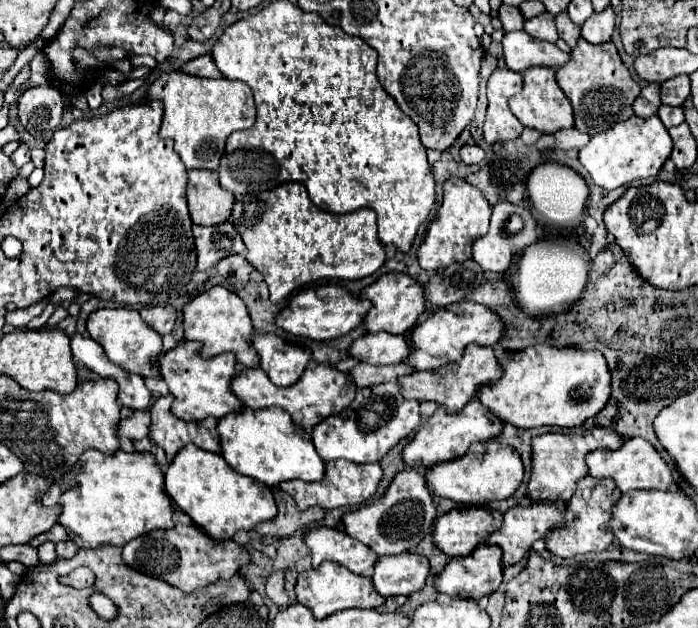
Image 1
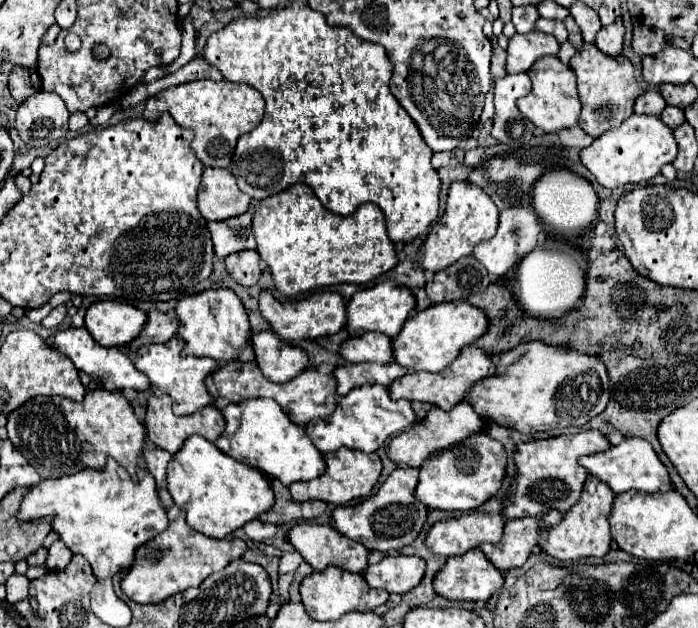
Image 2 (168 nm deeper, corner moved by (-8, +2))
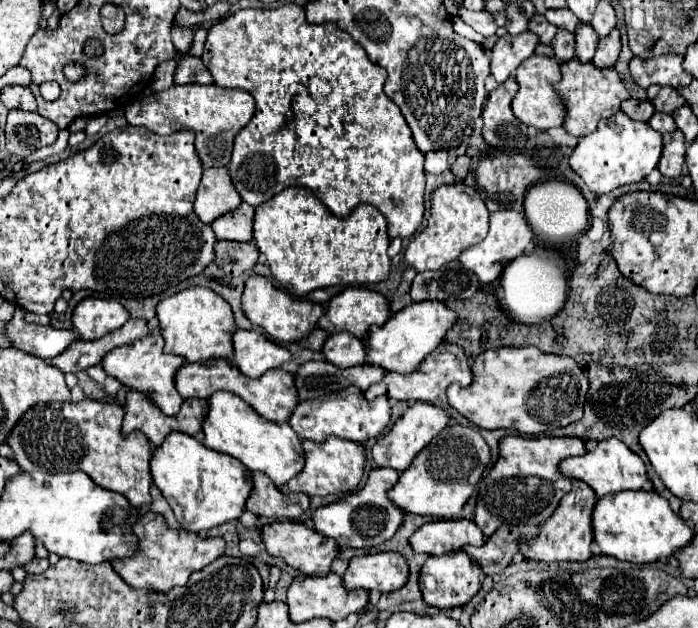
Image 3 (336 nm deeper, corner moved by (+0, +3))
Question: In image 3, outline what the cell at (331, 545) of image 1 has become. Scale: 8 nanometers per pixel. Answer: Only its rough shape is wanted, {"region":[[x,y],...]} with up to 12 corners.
{"region":[[270,522],[270,556],[308,576],[328,574],[338,544],[300,522]]}

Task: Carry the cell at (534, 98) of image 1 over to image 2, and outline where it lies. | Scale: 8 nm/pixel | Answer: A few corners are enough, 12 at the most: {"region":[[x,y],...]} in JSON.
{"region":[[558,57],[530,67],[518,109],[546,133],[578,125],[572,67]]}

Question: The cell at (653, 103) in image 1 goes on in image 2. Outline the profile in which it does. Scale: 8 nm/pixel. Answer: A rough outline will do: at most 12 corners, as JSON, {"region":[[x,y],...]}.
{"region":[[646,91],[634,103],[634,113],[660,115],[666,107],[660,91]]}

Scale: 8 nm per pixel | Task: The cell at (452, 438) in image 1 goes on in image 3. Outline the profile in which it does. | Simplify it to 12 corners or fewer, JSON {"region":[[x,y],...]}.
{"region":[[416,402],[372,446],[382,468],[406,470],[448,426],[448,414]]}

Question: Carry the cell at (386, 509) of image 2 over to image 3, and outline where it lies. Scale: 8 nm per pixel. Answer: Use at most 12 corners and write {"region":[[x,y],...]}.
{"region":[[374,468],[362,490],[312,512],[340,548],[390,540],[402,510],[398,472]]}

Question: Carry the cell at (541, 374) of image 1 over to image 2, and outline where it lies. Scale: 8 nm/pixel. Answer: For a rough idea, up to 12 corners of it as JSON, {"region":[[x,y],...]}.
{"region":[[542,341],[500,353],[466,399],[520,433],[608,405],[598,357]]}

